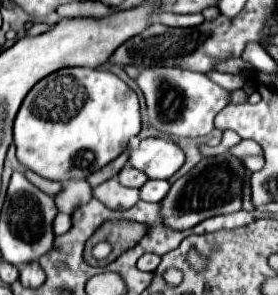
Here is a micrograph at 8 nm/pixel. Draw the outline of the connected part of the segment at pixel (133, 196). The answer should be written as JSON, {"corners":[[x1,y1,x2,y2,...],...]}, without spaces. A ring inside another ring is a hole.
{"corners":[[113,177,113,179,105,181,103,185,95,187,93,195,101,203,105,203,109,209,117,209,117,211,127,211,139,201,139,189,123,187,117,177]]}

